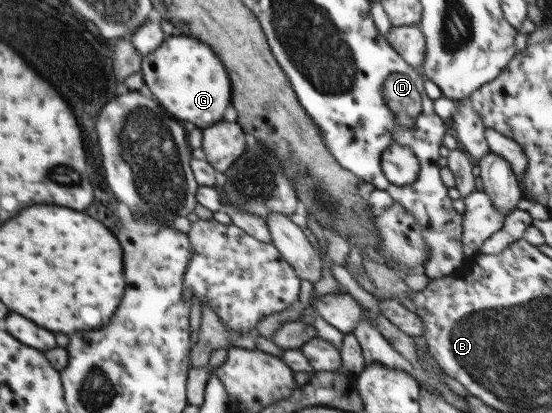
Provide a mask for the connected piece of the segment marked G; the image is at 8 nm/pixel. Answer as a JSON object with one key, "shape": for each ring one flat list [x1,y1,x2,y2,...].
{"shape":[[170,37,143,59,144,81,168,113,198,127,210,127,222,121,230,105,230,79,222,61,206,43,194,37]]}

